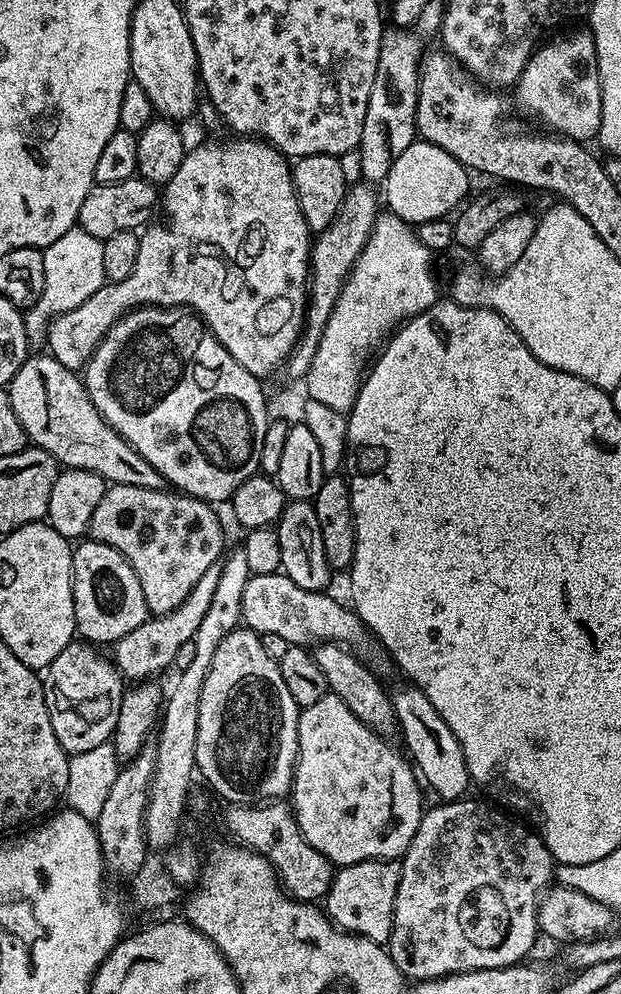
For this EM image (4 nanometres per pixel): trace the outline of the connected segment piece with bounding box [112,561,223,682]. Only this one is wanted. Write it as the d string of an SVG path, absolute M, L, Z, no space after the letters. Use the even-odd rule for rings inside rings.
M217 561L202 574L198 583L187 595L186 602L171 611L170 614L149 617L147 620L124 635L113 647L113 661L121 675L130 682L144 682L153 679L158 672L175 663L179 647L194 639L203 618L205 617L217 589L223 566Z

